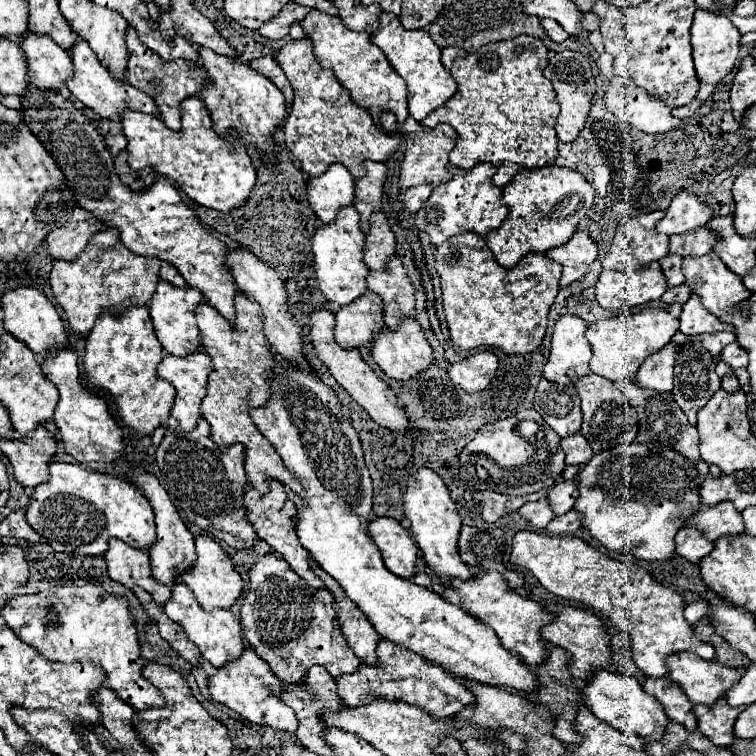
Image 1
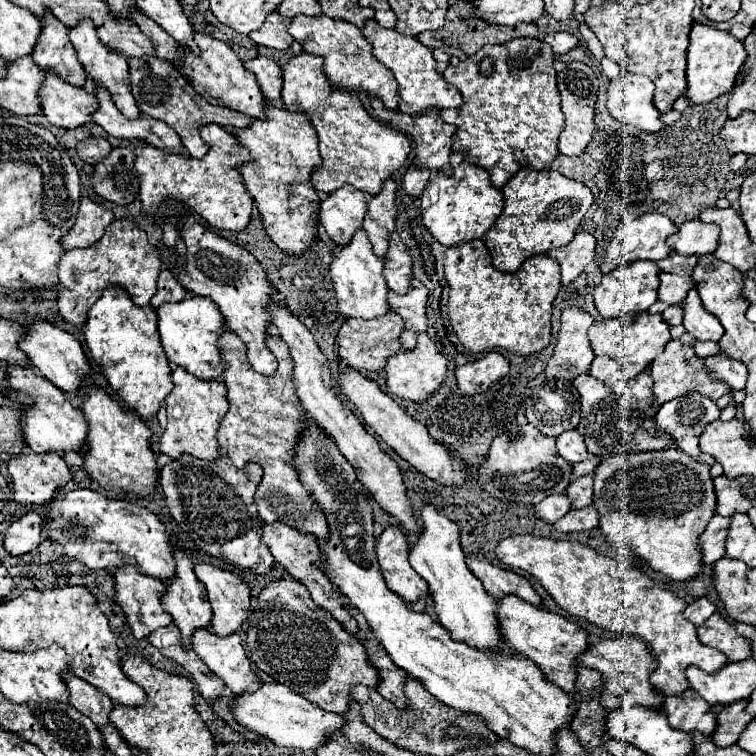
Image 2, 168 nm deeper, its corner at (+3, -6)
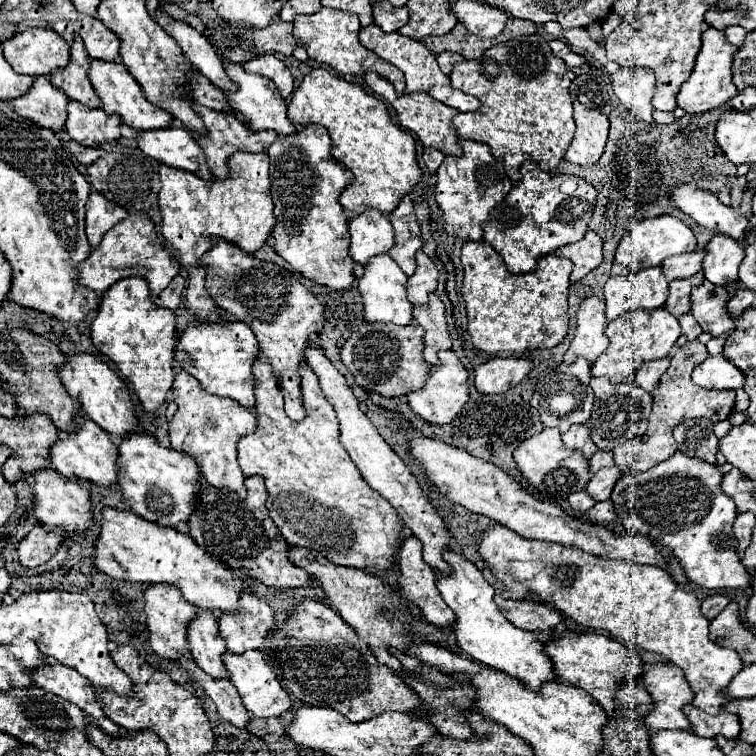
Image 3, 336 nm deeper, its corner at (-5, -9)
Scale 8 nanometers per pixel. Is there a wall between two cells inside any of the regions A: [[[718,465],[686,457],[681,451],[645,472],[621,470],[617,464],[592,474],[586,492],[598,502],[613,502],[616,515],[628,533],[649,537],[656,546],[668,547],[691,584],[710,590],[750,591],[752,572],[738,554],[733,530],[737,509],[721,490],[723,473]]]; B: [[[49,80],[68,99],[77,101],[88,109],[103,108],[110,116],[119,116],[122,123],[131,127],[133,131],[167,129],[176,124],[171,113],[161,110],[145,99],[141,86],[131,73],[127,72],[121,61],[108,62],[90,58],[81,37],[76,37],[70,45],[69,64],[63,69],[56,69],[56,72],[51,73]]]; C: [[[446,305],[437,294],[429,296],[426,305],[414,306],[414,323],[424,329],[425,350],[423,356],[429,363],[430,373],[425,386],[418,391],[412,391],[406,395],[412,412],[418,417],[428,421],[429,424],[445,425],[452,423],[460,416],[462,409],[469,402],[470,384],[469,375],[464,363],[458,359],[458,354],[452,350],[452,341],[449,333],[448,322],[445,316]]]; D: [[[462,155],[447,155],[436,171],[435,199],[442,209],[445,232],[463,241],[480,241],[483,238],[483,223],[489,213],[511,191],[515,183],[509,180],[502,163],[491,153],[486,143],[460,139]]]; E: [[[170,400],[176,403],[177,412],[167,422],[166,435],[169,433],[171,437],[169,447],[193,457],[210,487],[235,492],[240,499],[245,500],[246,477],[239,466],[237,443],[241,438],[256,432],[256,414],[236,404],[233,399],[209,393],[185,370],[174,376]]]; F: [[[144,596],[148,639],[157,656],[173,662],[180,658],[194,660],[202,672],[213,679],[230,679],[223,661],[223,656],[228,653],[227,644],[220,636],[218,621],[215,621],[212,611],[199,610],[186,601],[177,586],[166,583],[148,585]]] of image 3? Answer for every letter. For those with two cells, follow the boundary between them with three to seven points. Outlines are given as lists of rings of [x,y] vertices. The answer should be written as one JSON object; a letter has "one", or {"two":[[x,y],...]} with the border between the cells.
{"A":{"two":[[623,471],[612,488],[610,500]]},"B":{"two":[[90,58],[88,76],[92,89],[98,96],[102,107]]},"C":{"two":[[451,350],[446,349],[442,351],[438,355],[441,363],[430,366]]},"D":"one","E":"one","F":{"two":[[200,610],[187,625],[186,640],[192,659]]}}

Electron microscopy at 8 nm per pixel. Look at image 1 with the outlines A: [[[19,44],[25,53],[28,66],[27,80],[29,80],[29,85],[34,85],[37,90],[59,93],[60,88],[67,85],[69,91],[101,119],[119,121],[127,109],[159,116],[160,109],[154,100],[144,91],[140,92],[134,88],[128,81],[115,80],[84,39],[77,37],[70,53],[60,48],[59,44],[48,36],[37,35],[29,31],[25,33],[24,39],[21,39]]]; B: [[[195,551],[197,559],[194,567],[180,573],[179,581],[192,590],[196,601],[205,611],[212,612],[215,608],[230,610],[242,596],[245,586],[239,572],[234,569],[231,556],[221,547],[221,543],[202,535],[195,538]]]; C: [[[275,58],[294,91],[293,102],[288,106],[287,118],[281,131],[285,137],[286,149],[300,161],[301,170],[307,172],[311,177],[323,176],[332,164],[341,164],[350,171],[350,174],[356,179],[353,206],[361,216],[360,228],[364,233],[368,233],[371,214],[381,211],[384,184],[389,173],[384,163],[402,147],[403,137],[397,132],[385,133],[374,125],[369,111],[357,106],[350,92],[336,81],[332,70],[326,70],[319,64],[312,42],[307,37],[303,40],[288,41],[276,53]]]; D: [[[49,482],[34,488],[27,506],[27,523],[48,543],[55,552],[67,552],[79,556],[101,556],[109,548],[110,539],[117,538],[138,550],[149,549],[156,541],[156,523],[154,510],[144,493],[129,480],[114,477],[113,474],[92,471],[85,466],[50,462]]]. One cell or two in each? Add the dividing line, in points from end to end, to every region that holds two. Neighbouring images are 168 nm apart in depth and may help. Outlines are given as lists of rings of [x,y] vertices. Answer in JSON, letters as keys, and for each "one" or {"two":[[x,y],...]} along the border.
{"A":{"two":[[69,53],[68,57],[71,60],[72,74],[64,82],[65,84]]},"B":"one","C":{"two":[[383,163],[368,159],[364,163],[364,174],[356,179]]},"D":"one"}

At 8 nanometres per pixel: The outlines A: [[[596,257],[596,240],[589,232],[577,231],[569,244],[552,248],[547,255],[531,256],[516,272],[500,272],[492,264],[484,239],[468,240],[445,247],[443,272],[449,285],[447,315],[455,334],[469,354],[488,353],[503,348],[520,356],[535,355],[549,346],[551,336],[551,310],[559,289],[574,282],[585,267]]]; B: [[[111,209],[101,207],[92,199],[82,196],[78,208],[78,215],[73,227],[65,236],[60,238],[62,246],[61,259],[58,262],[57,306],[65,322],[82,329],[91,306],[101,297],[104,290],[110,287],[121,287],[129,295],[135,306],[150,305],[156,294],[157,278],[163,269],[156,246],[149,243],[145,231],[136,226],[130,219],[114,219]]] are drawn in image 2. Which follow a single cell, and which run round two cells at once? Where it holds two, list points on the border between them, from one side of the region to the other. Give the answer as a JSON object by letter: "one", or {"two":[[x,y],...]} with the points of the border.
{"A":{"two":[[545,255],[552,257],[557,262],[559,282],[562,285]]},"B":{"two":[[113,218],[104,228],[102,236],[97,241],[85,247],[77,246],[62,251]]}}

